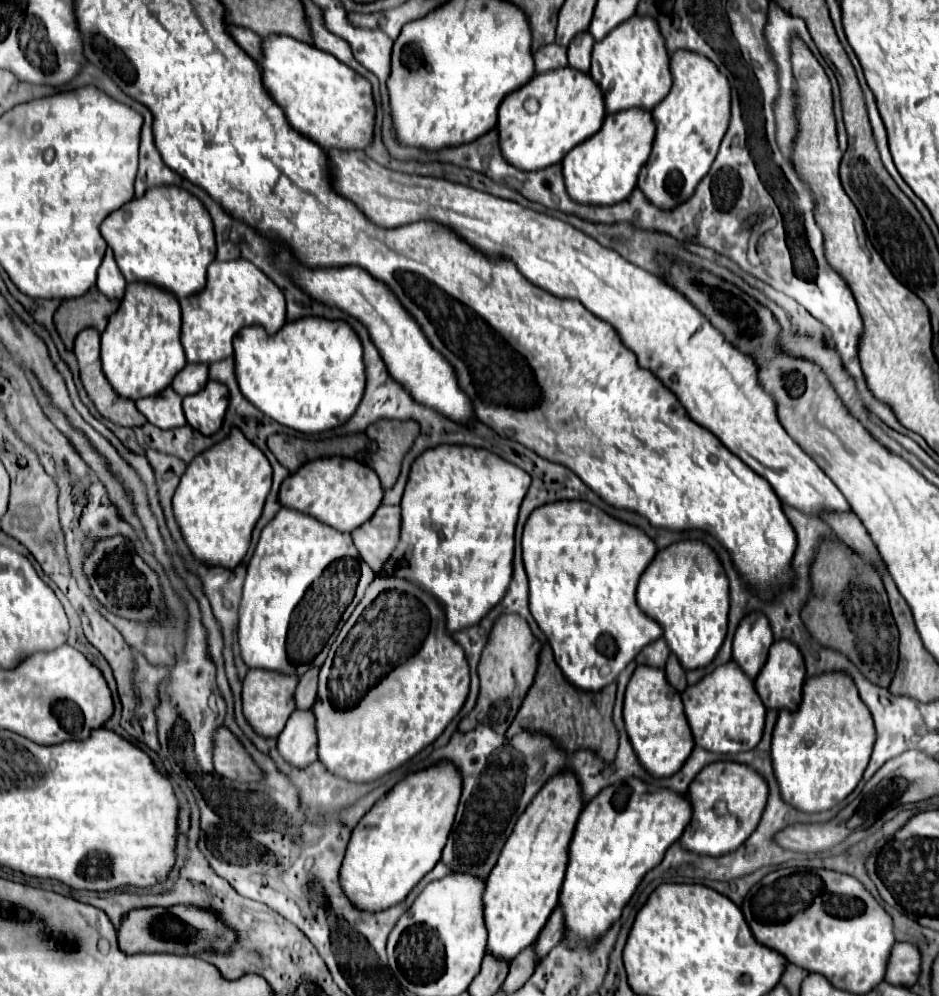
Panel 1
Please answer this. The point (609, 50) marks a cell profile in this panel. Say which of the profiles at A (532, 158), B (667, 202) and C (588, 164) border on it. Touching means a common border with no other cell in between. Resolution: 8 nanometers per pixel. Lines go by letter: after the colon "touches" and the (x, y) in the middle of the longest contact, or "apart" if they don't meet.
A: touches (600, 89)
B: touches (671, 85)
C: touches (629, 109)

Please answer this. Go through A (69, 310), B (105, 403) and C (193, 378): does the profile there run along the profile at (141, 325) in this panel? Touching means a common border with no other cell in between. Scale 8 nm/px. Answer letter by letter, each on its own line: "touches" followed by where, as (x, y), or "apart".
A: touches (110, 316)
B: touches (105, 374)
C: touches (177, 372)

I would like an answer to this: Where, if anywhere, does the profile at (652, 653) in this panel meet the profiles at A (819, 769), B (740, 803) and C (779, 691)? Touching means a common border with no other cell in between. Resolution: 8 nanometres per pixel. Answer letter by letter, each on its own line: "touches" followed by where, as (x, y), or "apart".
A: apart
B: apart
C: apart

